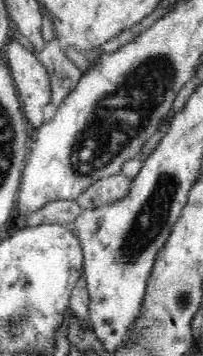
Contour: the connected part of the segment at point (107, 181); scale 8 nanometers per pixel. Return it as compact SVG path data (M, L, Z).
M122 173L105 176L87 186L85 192L81 192L76 200L82 210L105 206L109 202L125 198L125 194L129 194L130 186L131 180Z

